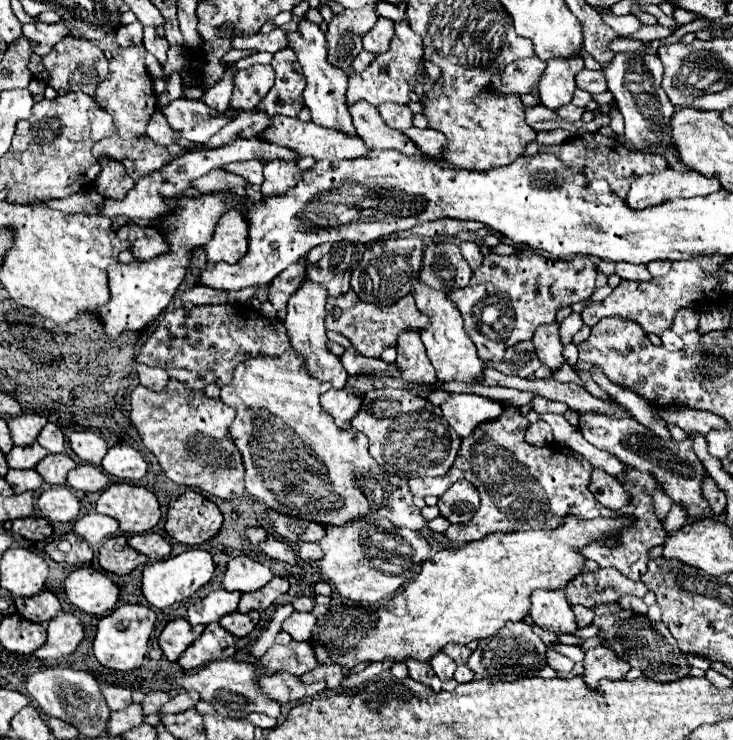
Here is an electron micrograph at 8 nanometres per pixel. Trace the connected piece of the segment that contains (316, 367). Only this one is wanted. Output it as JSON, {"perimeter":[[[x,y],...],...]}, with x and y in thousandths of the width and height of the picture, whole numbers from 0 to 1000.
{"perimeter":[[[415,376],[415,384],[409,384],[409,389],[393,403],[393,416],[390,416],[393,424],[390,424],[387,441],[393,446],[398,470],[417,484],[417,495],[431,514],[450,516],[456,522],[472,522],[475,503],[469,500],[464,484],[456,481],[453,476],[447,476],[447,470],[445,470],[445,443],[442,443],[445,400],[447,400],[447,395],[439,384],[431,384],[426,378]]]}

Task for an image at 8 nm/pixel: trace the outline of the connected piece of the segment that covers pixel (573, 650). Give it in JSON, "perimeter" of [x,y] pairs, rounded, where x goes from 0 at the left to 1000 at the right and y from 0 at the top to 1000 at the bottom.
{"perimeter":[[[759,870],[750,873],[752,877],[771,885],[778,889],[782,895],[793,895],[797,892],[798,881],[793,878],[789,873],[784,872],[771,872],[771,870]]]}

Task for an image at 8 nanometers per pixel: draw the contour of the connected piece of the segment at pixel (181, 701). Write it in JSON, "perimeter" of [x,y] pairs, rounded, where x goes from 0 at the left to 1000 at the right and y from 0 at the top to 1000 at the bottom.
{"perimeter":[[[246,932],[243,938],[235,935],[235,946],[229,946],[229,951],[224,951],[224,957],[218,957],[218,965],[229,965],[229,962],[251,962],[256,957],[265,957],[265,951],[273,946],[273,941],[267,941],[267,935],[256,935],[256,932]]]}

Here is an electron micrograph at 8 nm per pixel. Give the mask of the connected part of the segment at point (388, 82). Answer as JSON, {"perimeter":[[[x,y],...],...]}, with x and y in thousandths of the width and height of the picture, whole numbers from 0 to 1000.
{"perimeter":[[[543,27],[538,30],[538,51],[532,59],[532,68],[524,70],[521,76],[516,76],[494,100],[480,100],[477,103],[477,114],[475,114],[475,124],[472,124],[472,135],[475,141],[494,135],[502,135],[508,143],[516,143],[521,138],[538,138],[538,141],[554,141],[559,138],[559,122],[557,122],[557,105],[562,105],[565,100],[573,100],[576,111],[576,97],[573,97],[573,81],[576,78],[576,54],[568,43],[562,43],[562,38],[557,35],[554,27]]]}

